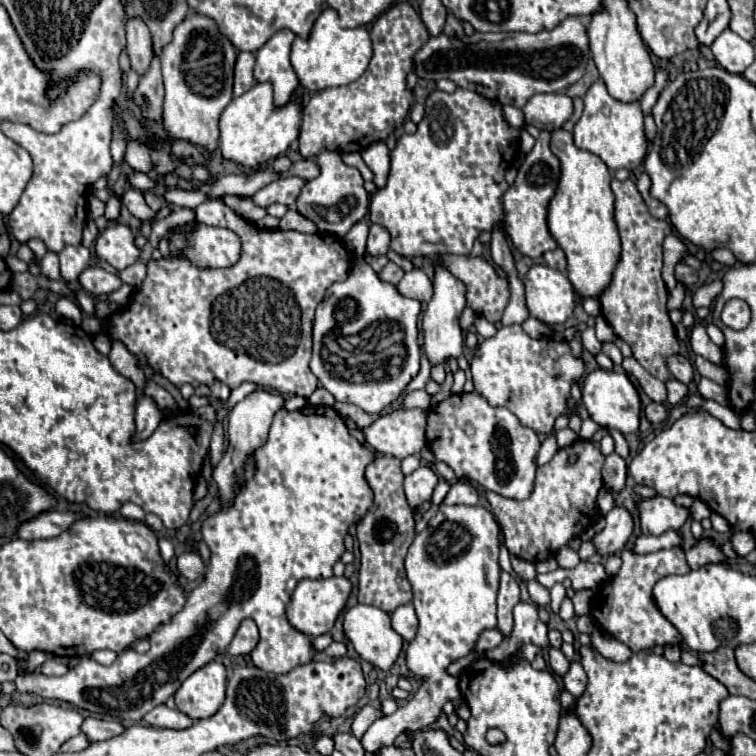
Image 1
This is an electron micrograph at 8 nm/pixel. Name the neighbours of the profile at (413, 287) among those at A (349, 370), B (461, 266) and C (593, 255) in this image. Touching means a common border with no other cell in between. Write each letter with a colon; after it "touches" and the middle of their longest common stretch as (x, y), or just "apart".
A: touches (408, 297)
B: apart
C: apart

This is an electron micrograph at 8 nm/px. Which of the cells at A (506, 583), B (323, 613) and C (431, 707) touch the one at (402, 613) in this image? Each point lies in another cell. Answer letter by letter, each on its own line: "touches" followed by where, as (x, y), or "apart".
A: apart
B: apart
C: touches (417, 619)

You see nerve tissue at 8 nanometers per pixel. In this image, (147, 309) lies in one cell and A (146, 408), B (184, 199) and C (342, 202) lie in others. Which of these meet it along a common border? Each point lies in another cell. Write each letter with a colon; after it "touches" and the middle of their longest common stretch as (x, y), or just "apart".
A: apart
B: touches (203, 202)
C: touches (329, 235)

